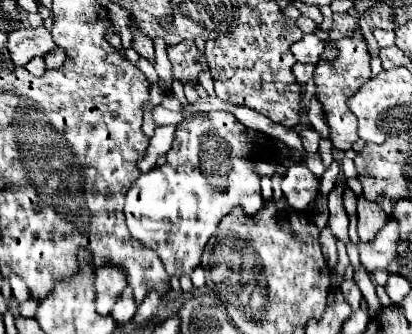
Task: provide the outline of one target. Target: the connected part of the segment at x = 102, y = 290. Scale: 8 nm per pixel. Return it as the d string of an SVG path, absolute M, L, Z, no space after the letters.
M105 263L95 271L95 293L97 293L97 313L107 315L119 297L119 291L127 287L127 273L123 267L111 267Z

